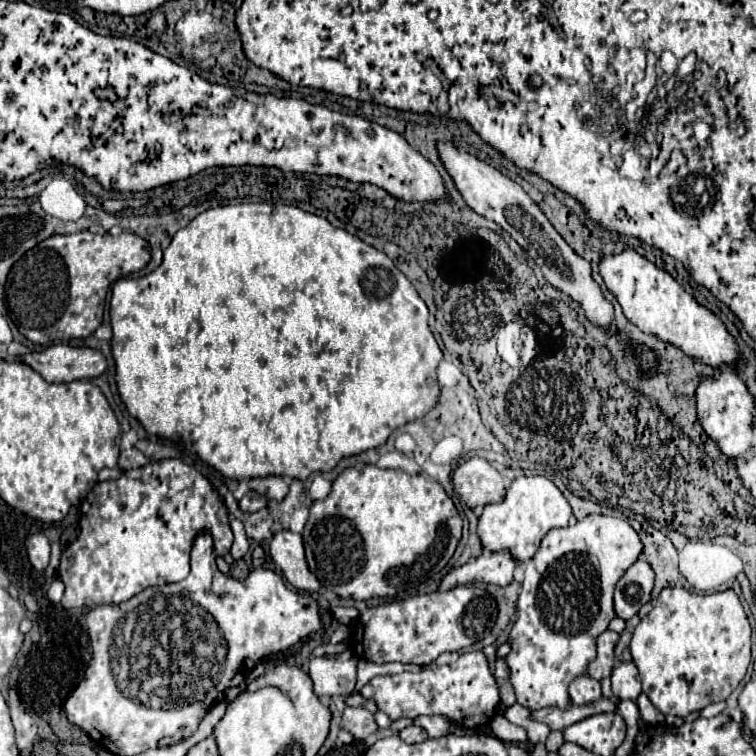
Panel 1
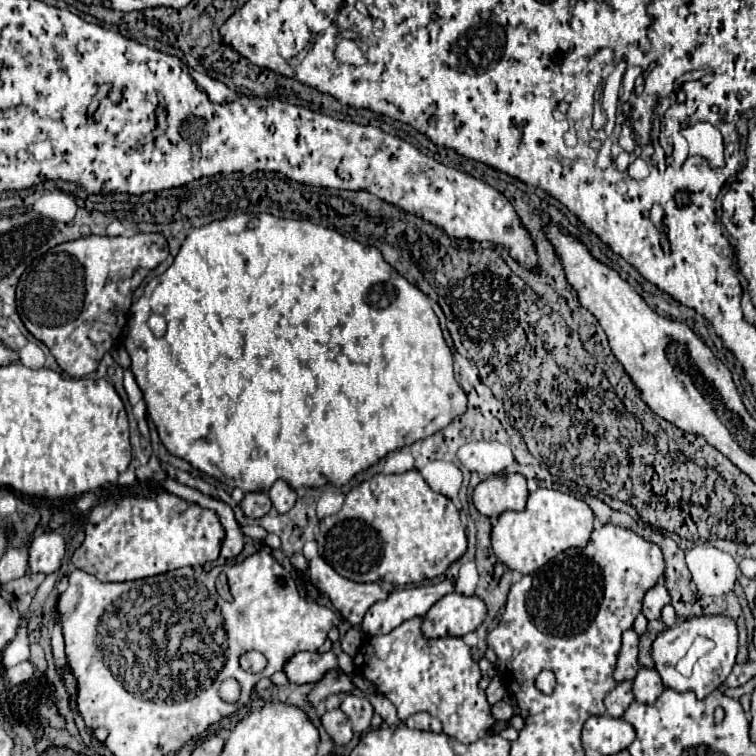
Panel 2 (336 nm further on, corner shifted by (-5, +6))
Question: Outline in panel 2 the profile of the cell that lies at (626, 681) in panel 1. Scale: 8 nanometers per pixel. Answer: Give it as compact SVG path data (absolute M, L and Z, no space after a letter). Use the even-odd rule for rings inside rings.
M640 668L636 678L632 680L634 698L642 704L654 704L662 690L664 690L662 680L654 668Z

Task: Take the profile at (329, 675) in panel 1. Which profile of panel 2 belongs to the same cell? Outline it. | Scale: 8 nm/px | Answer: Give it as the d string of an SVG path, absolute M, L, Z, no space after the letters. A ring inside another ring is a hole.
M332 650L326 654L298 652L284 666L284 672L286 672L288 680L296 682L296 684L316 684L328 672L334 672L338 676L342 674L342 670L338 666L338 656Z

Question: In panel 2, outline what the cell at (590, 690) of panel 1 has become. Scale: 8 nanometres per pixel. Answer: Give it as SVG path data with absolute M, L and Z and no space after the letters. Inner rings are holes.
M624 680L624 682L618 682L616 688L610 690L610 694L606 694L604 704L606 704L606 710L608 710L610 716L620 718L624 714L624 710L630 706L632 700L634 700L632 682L630 680Z

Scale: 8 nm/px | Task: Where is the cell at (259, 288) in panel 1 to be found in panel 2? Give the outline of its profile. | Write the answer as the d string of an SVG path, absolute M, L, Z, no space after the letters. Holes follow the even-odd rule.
M240 214L194 228L182 242L174 264L162 276L152 278L146 284L144 294L132 306L126 350L132 358L130 370L144 394L148 416L152 418L166 450L184 458L200 472L214 476L230 488L242 488L244 492L266 492L278 478L286 480L294 490L302 486L318 488L328 482L340 488L354 474L376 464L388 452L432 436L448 426L452 418L466 412L466 394L454 380L452 352L444 342L428 296L400 276L384 260L378 248L364 246L336 230L312 224L306 218L296 220L272 214ZM152 314L160 314L168 322L162 338L156 338L148 328L148 318Z

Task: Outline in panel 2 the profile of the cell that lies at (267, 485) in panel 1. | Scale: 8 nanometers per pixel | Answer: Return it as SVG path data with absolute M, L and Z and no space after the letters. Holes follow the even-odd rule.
M276 480L274 486L268 490L268 496L280 514L288 512L296 502L296 492L284 480Z

